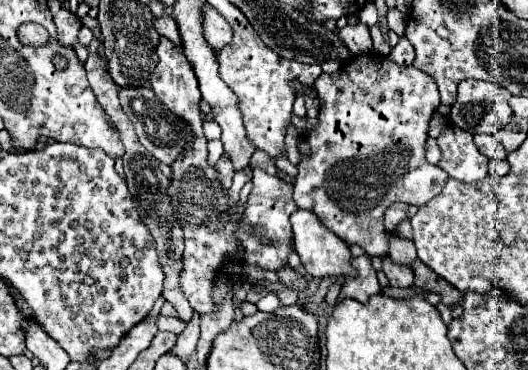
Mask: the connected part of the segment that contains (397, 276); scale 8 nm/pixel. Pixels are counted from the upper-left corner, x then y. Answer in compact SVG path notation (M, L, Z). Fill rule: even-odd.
M383 256L383 272L391 286L395 288L409 288L413 286L413 272L407 266L399 266L391 262L389 256Z

